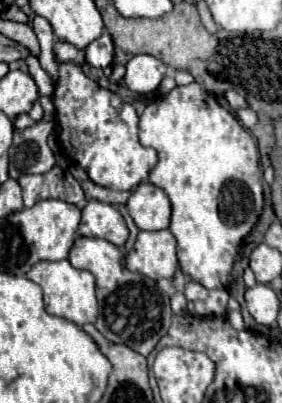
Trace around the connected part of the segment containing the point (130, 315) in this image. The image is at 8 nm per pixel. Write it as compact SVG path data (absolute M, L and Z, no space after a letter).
M76 238L68 260L74 268L88 270L96 276L96 296L100 306L96 328L110 342L128 344L132 350L148 356L170 328L172 312L168 294L164 294L152 278L130 272L124 266L122 250L104 238Z

